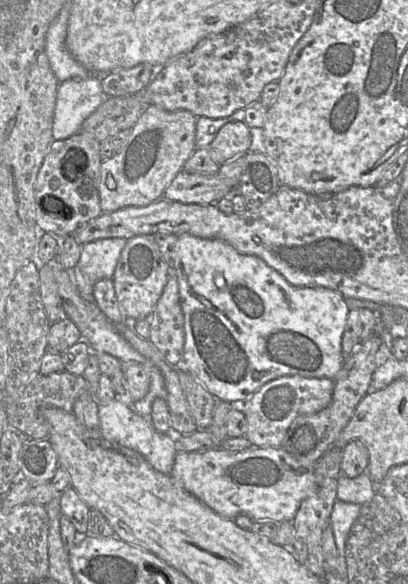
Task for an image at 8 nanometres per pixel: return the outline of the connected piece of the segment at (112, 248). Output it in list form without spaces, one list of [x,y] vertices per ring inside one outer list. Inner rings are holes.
[[[103,238],[82,245],[78,263],[70,271],[80,295],[88,302],[95,302],[93,289],[97,281],[112,279],[125,238]]]

